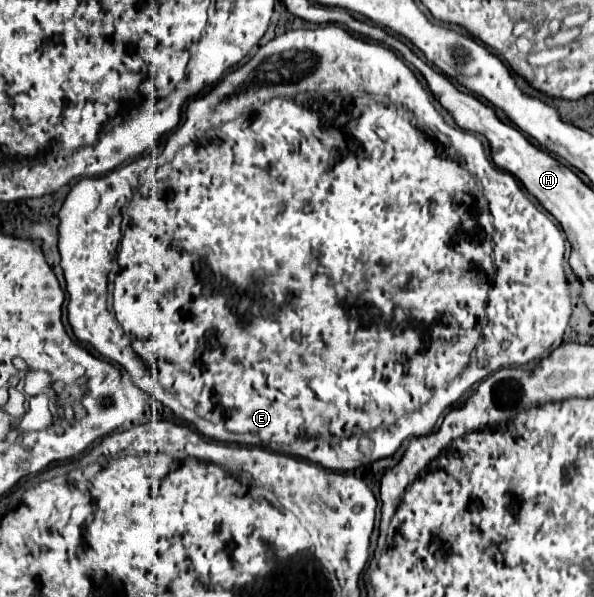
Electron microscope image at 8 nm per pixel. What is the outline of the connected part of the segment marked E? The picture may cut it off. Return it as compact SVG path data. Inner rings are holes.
M338 24L288 30L286 34L276 36L268 44L260 46L260 50L256 52L254 58L250 58L246 64L232 70L212 92L208 92L208 94L204 94L204 96L200 96L200 98L196 98L188 104L186 122L168 138L164 150L160 154L152 156L150 152L146 152L140 158L104 174L104 176L82 178L70 190L70 194L66 196L64 206L60 210L60 228L58 228L60 230L60 242L58 242L58 248L60 248L60 256L62 256L60 266L64 270L66 290L70 294L70 302L68 302L66 310L68 310L68 322L72 326L74 336L80 342L90 344L98 354L104 354L112 362L118 362L122 368L126 368L136 386L140 386L144 392L148 390L150 396L154 396L158 402L168 406L178 418L184 418L186 422L194 424L194 428L198 432L202 432L206 438L212 438L212 440L218 440L218 442L244 444L244 446L260 446L260 448L268 448L268 450L274 450L274 452L280 452L280 454L300 456L300 458L316 462L316 464L330 468L330 470L356 470L364 464L392 456L406 438L424 436L424 434L432 432L440 414L448 406L452 406L456 400L460 400L460 396L468 388L478 384L488 374L492 374L492 372L496 372L504 366L526 366L534 360L540 360L550 350L552 344L560 342L560 338L562 338L562 334L568 326L570 314L572 314L570 282L566 278L566 268L564 268L564 234L562 234L562 230L554 224L552 218L546 216L546 212L542 212L534 206L534 202L524 194L524 190L518 186L514 176L510 176L504 170L494 168L490 158L484 154L482 142L474 134L458 128L458 146L456 146L456 140L454 140L456 134L454 132L456 130L450 128L442 120L440 112L430 102L426 90L422 88L422 84L418 82L414 72L392 50L382 48L381 44L358 35L354 36ZM124 212L128 214L128 220L130 220L128 228L122 228ZM114 260L118 262L120 272L118 272L116 286L114 286L114 312L110 312L106 308L106 298L108 298L106 288L108 288L108 274L112 270ZM364 438L372 440L372 450L368 450L368 452L364 452L360 448L360 442Z

